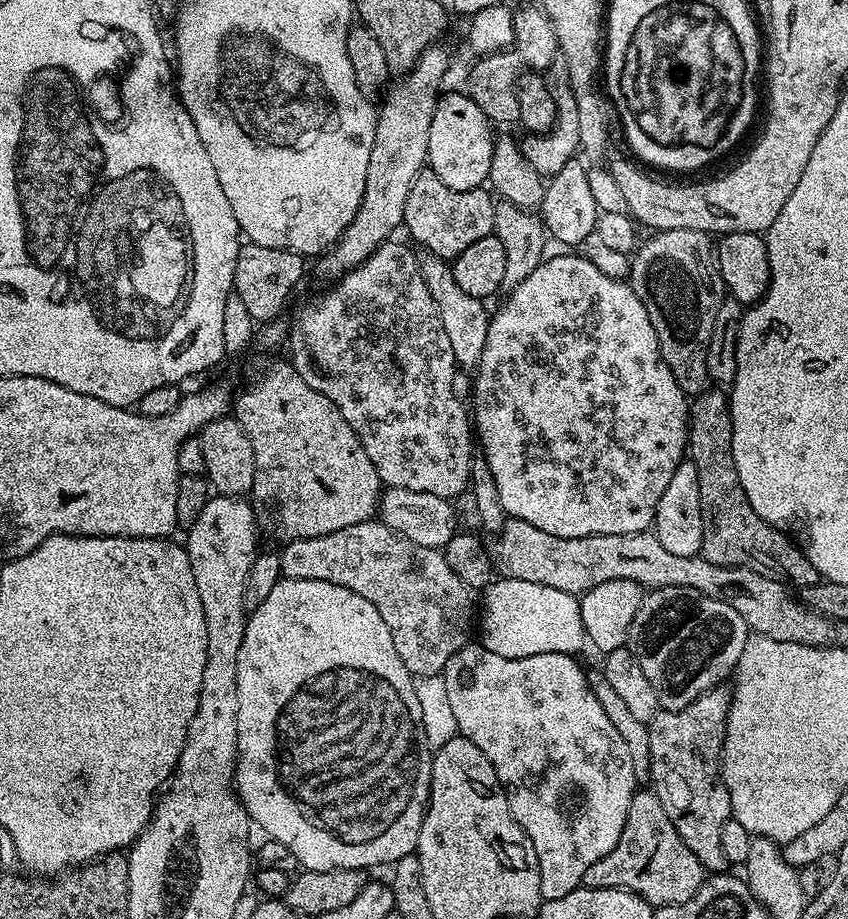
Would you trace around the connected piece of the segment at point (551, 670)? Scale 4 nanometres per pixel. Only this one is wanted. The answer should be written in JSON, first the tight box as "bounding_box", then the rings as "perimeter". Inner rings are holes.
{"bounding_box":[442,642,638,900],"perimeter":[[[472,642],[454,653],[442,673],[450,707],[458,722],[457,733],[474,742],[474,746],[478,746],[478,750],[490,758],[494,774],[498,774],[498,782],[508,799],[510,814],[518,826],[522,826],[534,846],[534,854],[538,858],[540,894],[544,900],[566,898],[566,894],[583,885],[586,870],[614,850],[626,826],[632,796],[638,791],[626,742],[606,716],[589,684],[589,673],[580,669],[578,660],[575,655],[566,653],[546,653],[511,660]],[[584,760],[592,760],[590,766],[612,766],[618,760],[618,808],[580,808],[582,804],[574,800],[574,792],[580,784],[576,780],[582,776],[592,776],[584,774],[588,772],[586,768],[576,770],[576,766],[586,766],[582,764]]]}

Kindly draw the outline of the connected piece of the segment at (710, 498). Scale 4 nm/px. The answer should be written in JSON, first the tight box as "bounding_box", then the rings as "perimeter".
{"bounding_box":[686,386,821,590],"perimeter":[[[712,386],[691,401],[686,452],[694,462],[694,470],[698,470],[698,498],[702,498],[704,527],[700,555],[706,562],[749,568],[796,590],[821,582],[820,572],[806,558],[803,547],[787,531],[763,520],[758,510],[750,506],[746,490],[742,490],[738,466],[734,466],[732,457],[732,414],[727,391]]]}

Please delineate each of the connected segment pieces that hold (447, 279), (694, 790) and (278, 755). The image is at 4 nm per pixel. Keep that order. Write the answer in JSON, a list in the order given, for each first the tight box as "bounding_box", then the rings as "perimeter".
[{"bounding_box":[418,254,490,369],"perimeter":[[[424,254],[418,261],[422,278],[438,306],[442,327],[446,330],[446,338],[450,338],[450,350],[454,350],[457,365],[461,369],[475,369],[480,363],[482,350],[486,346],[486,330],[490,319],[489,309],[484,309],[485,301],[478,297],[470,297],[459,288],[452,273],[452,264],[447,259]]]},{"bounding_box":[648,683,733,874],"perimeter":[[[723,683],[682,710],[657,712],[648,724],[651,787],[662,802],[662,810],[666,810],[666,818],[674,822],[674,830],[694,850],[694,858],[702,862],[708,874],[720,874],[729,867],[726,854],[722,854],[722,826],[733,815],[730,794],[724,784],[722,757],[724,723],[731,705],[732,688]]]},{"bounding_box":[234,578,433,872],"perimeter":[[[281,578],[277,580],[274,590],[258,610],[254,610],[247,617],[244,626],[244,637],[242,638],[242,650],[240,651],[240,665],[238,666],[238,678],[236,679],[236,697],[238,698],[238,742],[236,743],[236,774],[234,777],[234,788],[240,797],[241,804],[249,814],[249,817],[265,833],[265,837],[282,842],[287,846],[290,854],[294,854],[297,865],[301,869],[310,872],[325,872],[331,868],[358,868],[361,870],[372,870],[375,864],[391,865],[393,862],[402,859],[404,856],[411,856],[416,851],[418,834],[424,821],[424,809],[428,806],[428,792],[432,788],[432,758],[433,749],[428,747],[426,734],[422,730],[422,713],[418,707],[418,698],[414,694],[414,677],[406,670],[402,658],[398,658],[398,650],[394,650],[394,638],[390,638],[390,630],[386,630],[386,622],[382,622],[382,614],[366,602],[358,594],[346,590],[342,586],[334,586],[330,582],[318,582],[317,580],[289,580]]]}]

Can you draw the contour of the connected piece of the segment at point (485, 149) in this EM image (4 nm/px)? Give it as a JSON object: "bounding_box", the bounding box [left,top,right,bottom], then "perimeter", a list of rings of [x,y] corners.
{"bounding_box":[427,91,494,190],"perimeter":[[[445,91],[437,99],[434,118],[430,122],[430,146],[427,163],[446,186],[454,190],[470,190],[481,187],[487,181],[494,132],[487,116],[482,114],[472,97],[460,92]]]}

